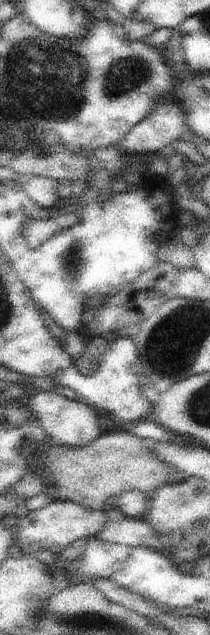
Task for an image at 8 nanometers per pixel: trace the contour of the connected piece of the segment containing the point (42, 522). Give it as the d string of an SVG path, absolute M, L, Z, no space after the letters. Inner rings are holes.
M51 501L43 508L29 511L23 518L19 518L18 546L25 555L37 555L41 550L51 550L55 554L60 554L79 538L97 537L107 519L107 510L88 509L75 501Z

